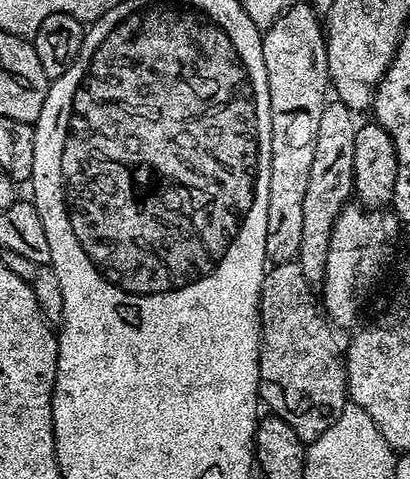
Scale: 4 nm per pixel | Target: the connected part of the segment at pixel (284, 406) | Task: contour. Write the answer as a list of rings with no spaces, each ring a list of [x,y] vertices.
[[[296,260],[266,268],[261,284],[261,354],[257,388],[264,408],[266,405],[272,416],[283,419],[283,423],[287,423],[287,427],[291,427],[291,431],[295,431],[295,435],[306,443],[319,439],[319,435],[323,435],[323,431],[327,431],[335,419],[343,415],[349,401],[342,346],[337,346],[330,322],[313,307],[309,289],[311,282],[305,278]]]

